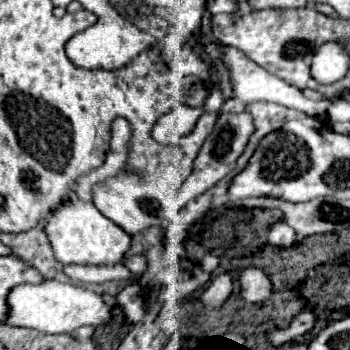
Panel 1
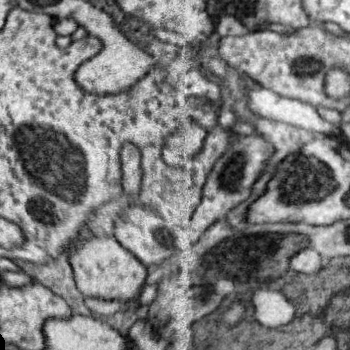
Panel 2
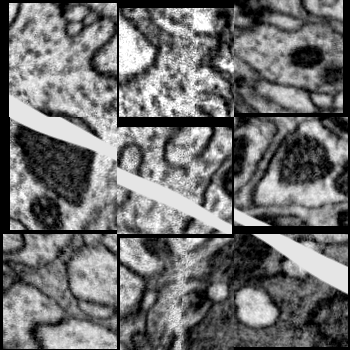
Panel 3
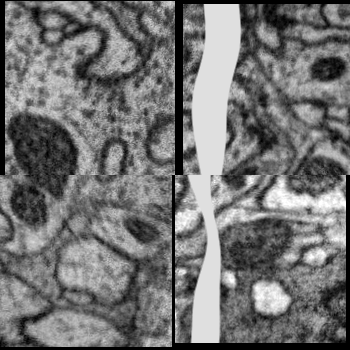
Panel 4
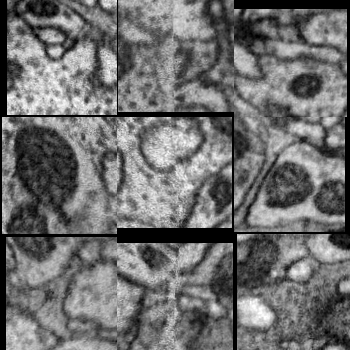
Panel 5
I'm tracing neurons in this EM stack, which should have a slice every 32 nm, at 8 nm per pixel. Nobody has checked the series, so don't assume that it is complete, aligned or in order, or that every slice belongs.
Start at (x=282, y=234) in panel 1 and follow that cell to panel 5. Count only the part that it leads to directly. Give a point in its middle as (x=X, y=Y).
(x=301, y=271)

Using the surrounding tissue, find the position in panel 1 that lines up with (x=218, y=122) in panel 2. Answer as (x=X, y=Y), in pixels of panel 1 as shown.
(x=210, y=103)

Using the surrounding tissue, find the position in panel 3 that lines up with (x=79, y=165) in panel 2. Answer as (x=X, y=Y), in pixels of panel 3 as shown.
(x=84, y=161)

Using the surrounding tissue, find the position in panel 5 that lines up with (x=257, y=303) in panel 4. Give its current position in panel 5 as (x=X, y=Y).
(x=241, y=320)

